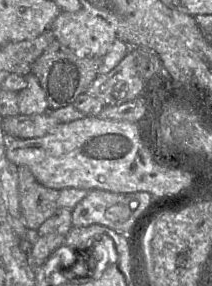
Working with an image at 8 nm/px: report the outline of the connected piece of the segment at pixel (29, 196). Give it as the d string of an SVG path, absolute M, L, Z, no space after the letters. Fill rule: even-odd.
M18 166L21 214L27 229L37 230L58 209L60 190L41 185L27 166Z

